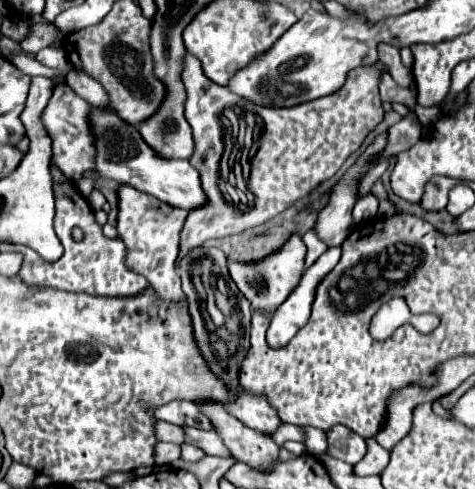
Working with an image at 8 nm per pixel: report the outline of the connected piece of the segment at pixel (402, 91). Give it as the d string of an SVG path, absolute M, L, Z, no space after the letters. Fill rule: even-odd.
M387 72L382 75L379 92L382 102L397 102L414 110L415 94L409 87L402 88L398 86Z

